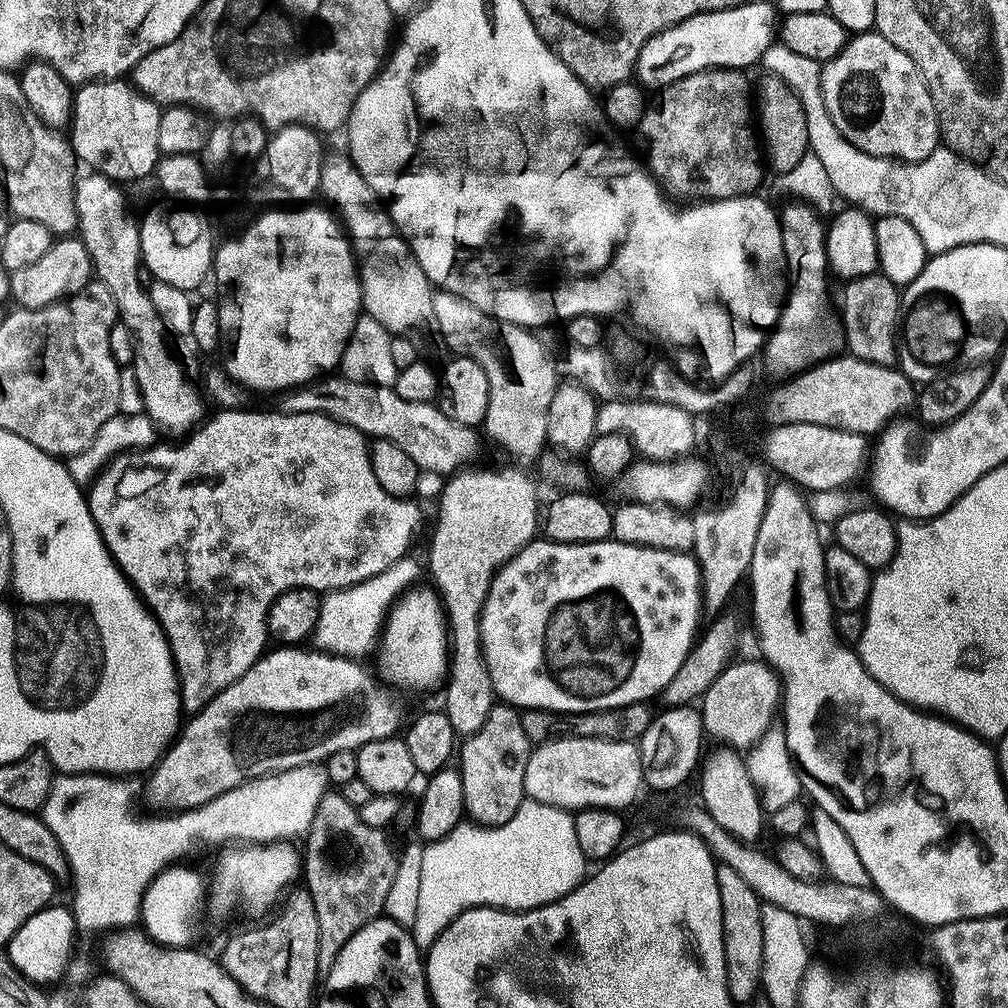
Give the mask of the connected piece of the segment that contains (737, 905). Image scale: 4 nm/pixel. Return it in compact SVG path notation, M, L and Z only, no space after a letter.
M720 864L716 870L718 894L722 894L722 922L724 923L724 945L726 946L726 974L728 989L737 1006L751 1005L762 992L764 983L764 951L766 938L762 938L762 914L764 904L749 883L732 870Z

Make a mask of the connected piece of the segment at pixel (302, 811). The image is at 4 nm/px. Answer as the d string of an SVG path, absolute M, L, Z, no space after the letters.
M307 764L306 766L298 766L294 770L286 770L285 772L276 772L273 776L263 776L260 780L251 780L249 784L242 785L241 788L230 790L230 794L226 794L222 798L218 798L214 802L210 802L201 808L195 808L192 812L181 812L179 814L148 814L152 816L136 816L136 808L132 803L138 800L138 784L136 788L136 780L132 778L113 778L103 774L76 774L71 777L72 788L55 787L50 790L50 798L46 802L46 806L42 809L43 822L50 828L54 834L54 838L63 841L65 835L72 836L72 848L70 846L70 855L68 857L69 866L71 868L71 881L82 886L82 912L77 913L76 926L81 933L84 932L104 932L103 934L112 934L117 930L128 930L133 927L132 924L141 919L144 896L148 893L148 888L159 878L161 872L165 868L175 865L188 851L191 850L192 844L220 844L227 845L229 842L239 842L244 846L271 846L277 842L296 842L296 839L307 837L308 831L312 829L314 822L314 814L318 814L318 806L325 792L329 791L328 770L324 764Z

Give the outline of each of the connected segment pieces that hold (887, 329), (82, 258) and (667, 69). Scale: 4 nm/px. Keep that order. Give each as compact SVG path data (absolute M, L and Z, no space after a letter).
M882 274L847 281L843 287L844 297L840 300L840 316L844 319L842 340L845 345L848 343L849 350L847 351L862 362L873 363L874 366L880 367L893 367L898 360L898 333L902 327L901 289Z
M64 238L53 243L50 254L44 255L39 262L34 262L34 266L26 266L11 273L11 299L17 300L16 304L26 311L42 310L81 295L93 280L92 259L83 240Z
M775 3L756 4L732 8L729 12L703 12L678 26L666 29L650 38L636 63L635 79L645 89L663 90L682 82L699 72L722 68L748 70L751 64L759 65L766 50L778 40L778 8Z

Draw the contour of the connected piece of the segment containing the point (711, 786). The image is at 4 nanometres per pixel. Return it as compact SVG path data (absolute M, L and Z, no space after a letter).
M716 750L703 763L700 779L702 778L703 807L724 831L746 845L753 845L766 828L766 814L763 810L758 790L755 788L743 755L735 750Z

